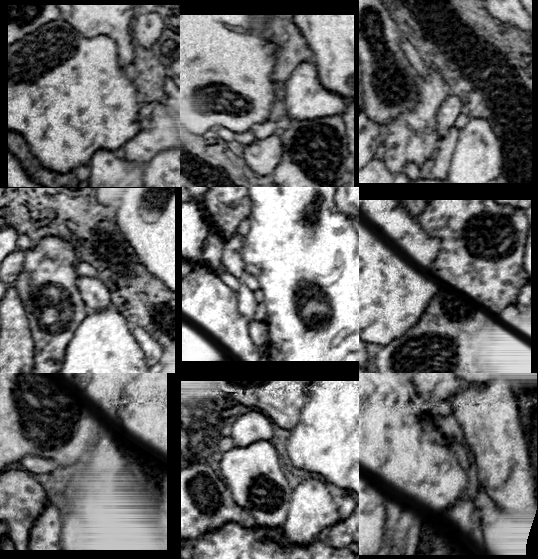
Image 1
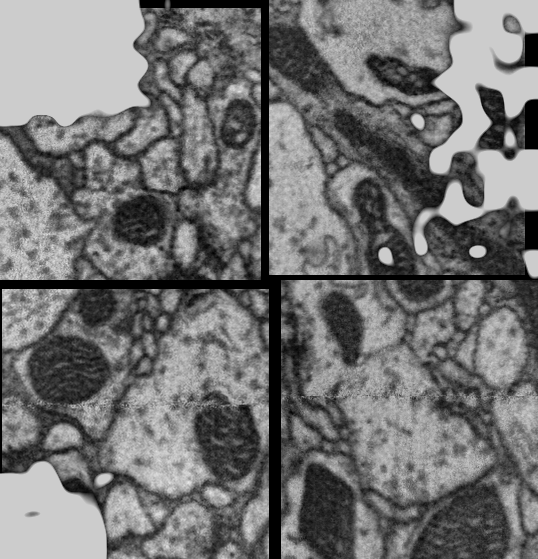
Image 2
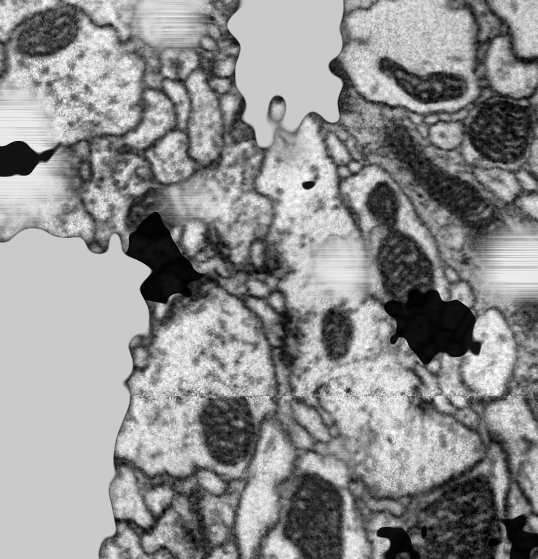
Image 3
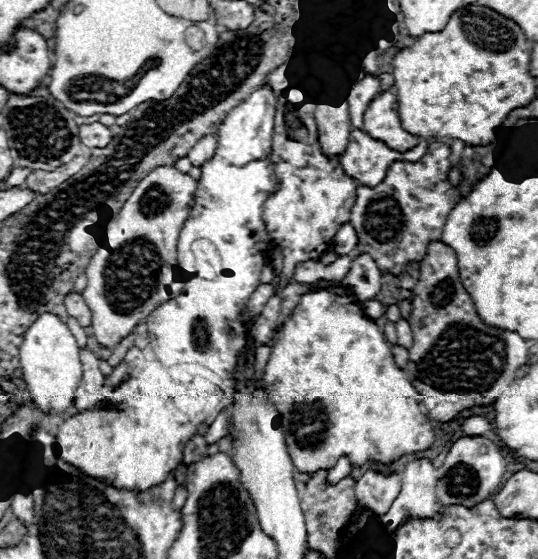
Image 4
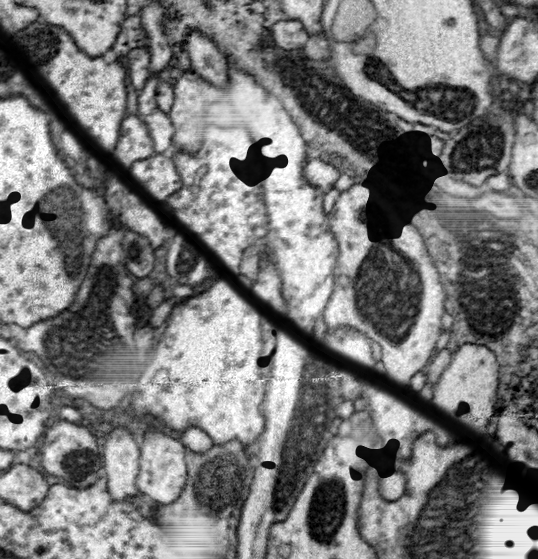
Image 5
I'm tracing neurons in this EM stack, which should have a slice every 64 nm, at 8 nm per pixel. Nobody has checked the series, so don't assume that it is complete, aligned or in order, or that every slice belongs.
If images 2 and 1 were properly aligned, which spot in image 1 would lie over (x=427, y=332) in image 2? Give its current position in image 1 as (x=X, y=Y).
(x=400, y=151)

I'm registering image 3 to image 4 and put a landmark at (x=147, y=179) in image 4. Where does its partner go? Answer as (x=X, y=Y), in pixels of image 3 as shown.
(x=390, y=179)

